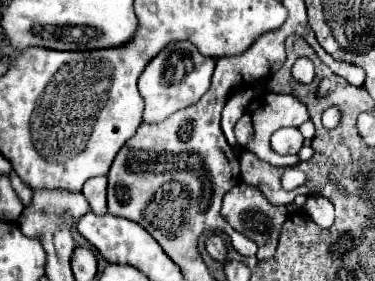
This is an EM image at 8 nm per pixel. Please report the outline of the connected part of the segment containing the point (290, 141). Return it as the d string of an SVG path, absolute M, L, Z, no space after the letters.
M280 128L272 136L272 150L278 154L296 154L302 148L302 134L298 128Z

